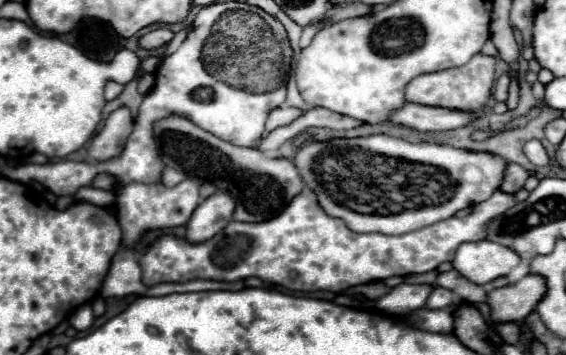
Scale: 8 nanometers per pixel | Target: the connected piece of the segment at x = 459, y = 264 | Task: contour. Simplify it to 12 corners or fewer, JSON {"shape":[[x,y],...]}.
{"shape":[[488,239],[462,243],[454,269],[476,285],[506,277],[520,257]]}

